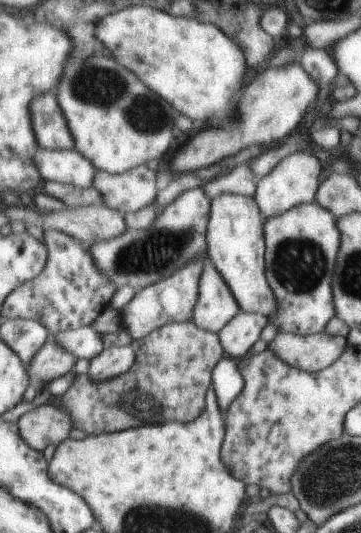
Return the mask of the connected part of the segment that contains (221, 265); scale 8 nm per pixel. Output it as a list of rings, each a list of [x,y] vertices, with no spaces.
[[[220,194],[211,199],[208,210],[207,253],[235,299],[239,312],[259,313],[269,319],[276,314],[278,302],[263,276],[263,231],[261,214],[254,197]]]

